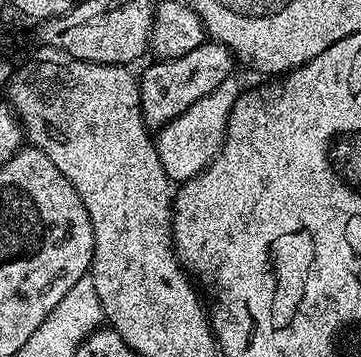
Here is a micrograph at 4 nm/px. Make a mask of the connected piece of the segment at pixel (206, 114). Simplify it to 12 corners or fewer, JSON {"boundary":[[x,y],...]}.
{"boundary":[[237,77],[158,130],[172,183],[196,177],[223,148]]}

